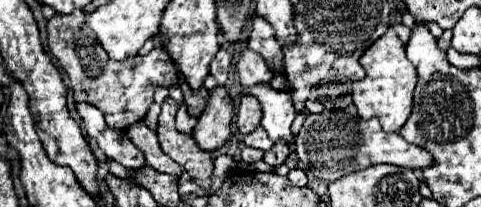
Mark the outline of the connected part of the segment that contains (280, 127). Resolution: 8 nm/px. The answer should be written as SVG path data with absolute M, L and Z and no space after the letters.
M253 85L249 89L243 87L241 93L253 95L253 97L259 99L261 111L263 111L261 125L265 127L265 131L269 133L269 137L273 141L283 139L287 143L293 143L291 123L297 117L297 111L293 109L289 93L277 91L271 85Z

